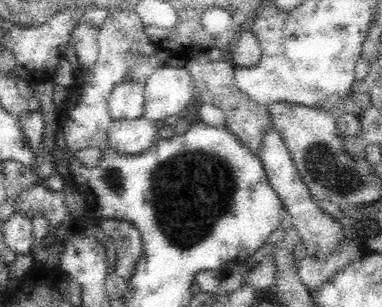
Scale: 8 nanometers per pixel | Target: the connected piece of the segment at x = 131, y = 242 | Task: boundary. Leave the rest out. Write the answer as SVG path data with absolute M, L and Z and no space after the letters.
M101 220L103 232L111 238L116 250L116 271L129 280L142 257L142 239L139 230L125 220Z

